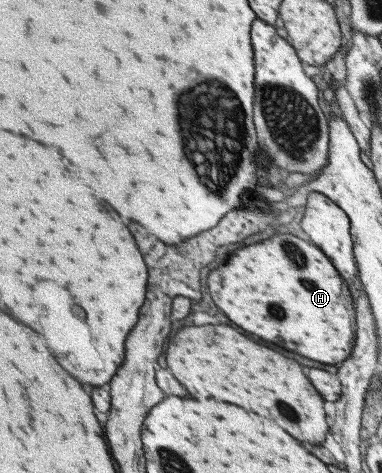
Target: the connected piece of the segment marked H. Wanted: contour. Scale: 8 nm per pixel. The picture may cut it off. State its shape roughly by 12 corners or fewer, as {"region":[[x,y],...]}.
{"region":[[316,243],[239,249],[209,291],[233,323],[339,365],[355,299]]}

